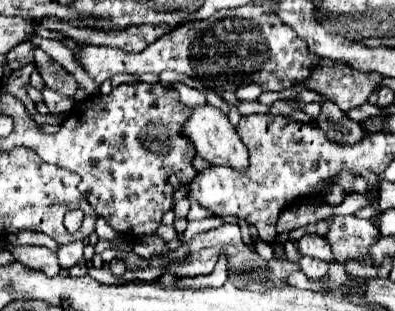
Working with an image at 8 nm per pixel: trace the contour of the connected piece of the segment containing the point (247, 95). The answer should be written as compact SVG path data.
M248 84L246 86L240 86L236 90L236 97L241 101L255 101L262 93L262 88L255 84Z

